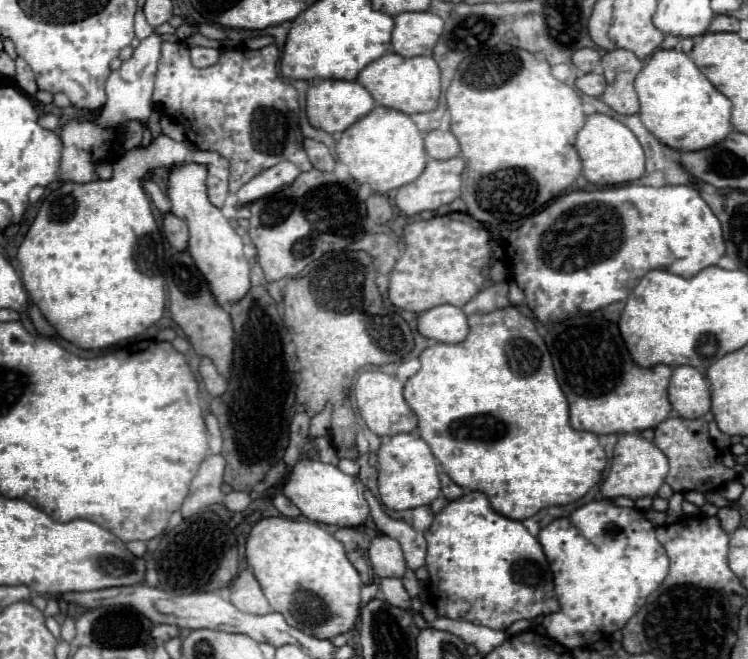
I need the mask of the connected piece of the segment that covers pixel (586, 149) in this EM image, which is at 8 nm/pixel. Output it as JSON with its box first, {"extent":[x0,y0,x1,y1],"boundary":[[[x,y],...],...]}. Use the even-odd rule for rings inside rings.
{"extent":[576,114,644,186],"boundary":[[[592,114],[588,116],[586,124],[576,136],[576,150],[582,158],[584,176],[590,184],[596,186],[614,186],[632,182],[644,176],[644,150],[638,138],[626,128],[622,122],[606,116],[606,114]]]}

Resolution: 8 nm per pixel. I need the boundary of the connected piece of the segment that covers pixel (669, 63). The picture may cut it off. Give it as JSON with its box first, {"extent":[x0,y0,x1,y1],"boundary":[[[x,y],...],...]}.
{"extent":[634,50,732,152],"boundary":[[[658,50],[634,80],[640,98],[640,120],[650,134],[678,152],[696,152],[720,144],[732,130],[732,102],[718,92],[682,50]]]}

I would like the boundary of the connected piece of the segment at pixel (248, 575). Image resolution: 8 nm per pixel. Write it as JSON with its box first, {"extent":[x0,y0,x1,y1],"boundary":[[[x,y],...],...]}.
{"extent":[230,570,272,614],"boundary":[[[242,570],[232,586],[230,586],[230,602],[248,614],[268,614],[272,612],[258,580],[254,578],[254,574],[250,570]]]}

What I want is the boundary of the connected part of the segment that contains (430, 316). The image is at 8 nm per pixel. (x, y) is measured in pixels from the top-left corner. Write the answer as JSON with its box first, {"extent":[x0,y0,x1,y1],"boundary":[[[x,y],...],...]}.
{"extent":[418,306,468,344],"boundary":[[[436,306],[420,314],[418,332],[436,342],[456,344],[468,336],[468,316],[458,306]]]}

